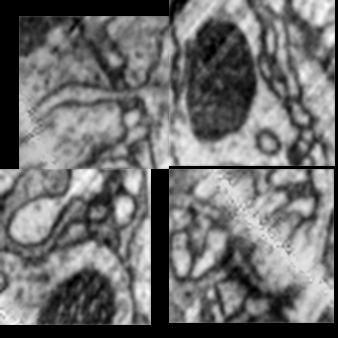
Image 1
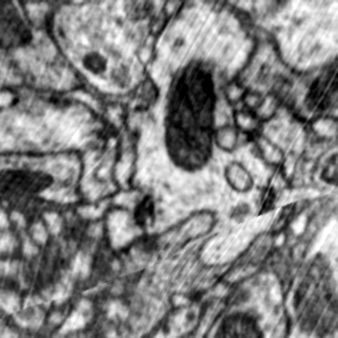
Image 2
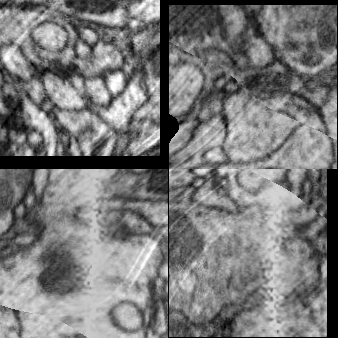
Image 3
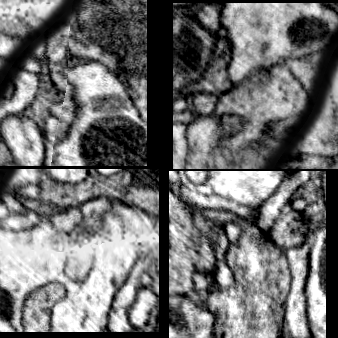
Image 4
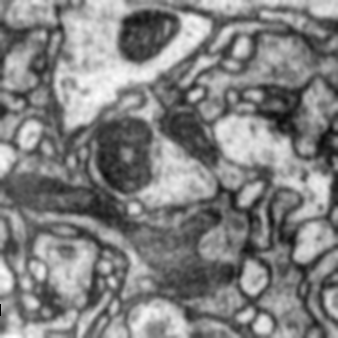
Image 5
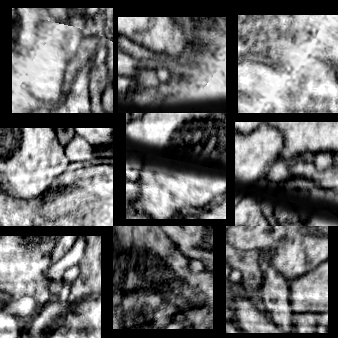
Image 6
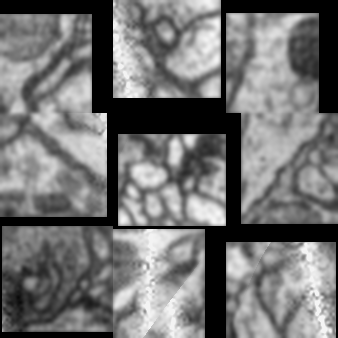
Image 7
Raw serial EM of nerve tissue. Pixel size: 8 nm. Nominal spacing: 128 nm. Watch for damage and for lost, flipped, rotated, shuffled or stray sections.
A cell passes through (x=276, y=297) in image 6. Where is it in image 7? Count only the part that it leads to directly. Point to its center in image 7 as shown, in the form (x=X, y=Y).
(x=164, y=30)

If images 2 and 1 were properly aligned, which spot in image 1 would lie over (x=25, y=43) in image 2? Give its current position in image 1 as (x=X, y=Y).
(x=68, y=49)

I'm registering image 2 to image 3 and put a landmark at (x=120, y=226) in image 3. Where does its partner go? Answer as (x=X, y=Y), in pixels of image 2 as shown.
(x=253, y=130)

